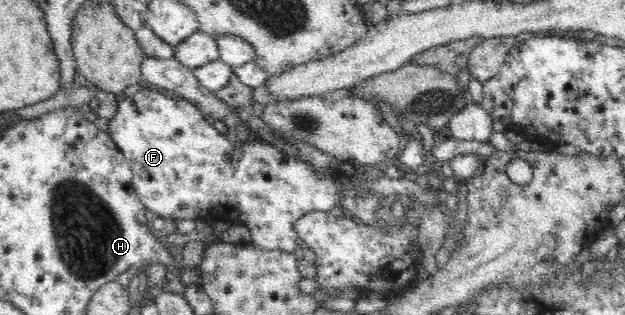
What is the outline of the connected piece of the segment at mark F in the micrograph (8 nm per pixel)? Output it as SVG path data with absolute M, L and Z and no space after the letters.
M143 87L134 96L119 99L116 112L116 116L109 122L108 135L132 166L132 182L137 196L146 209L156 215L176 221L201 219L210 225L217 222L245 225L251 233L251 240L258 247L299 253L294 222L311 211L328 212L339 205L339 197L345 185L337 185L331 177L319 175L309 163L285 155L268 142L246 139L242 145L232 143L186 99Z

